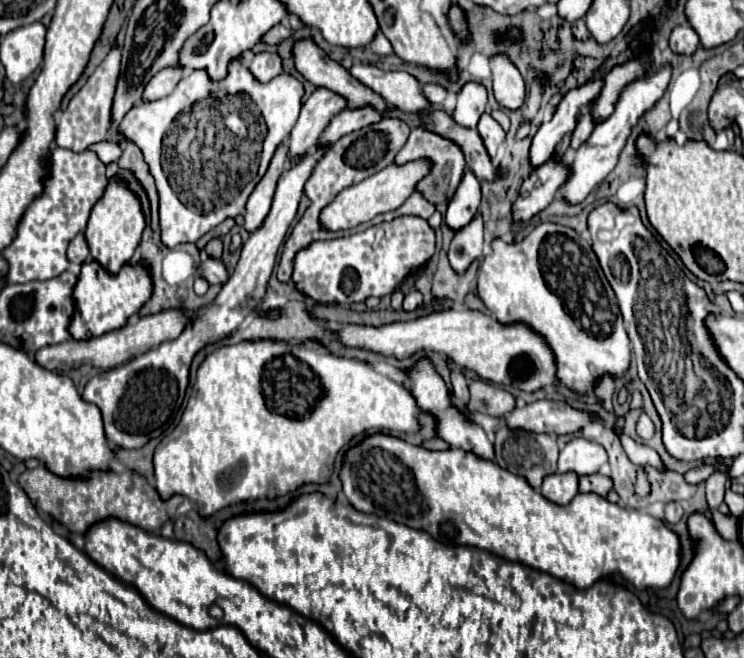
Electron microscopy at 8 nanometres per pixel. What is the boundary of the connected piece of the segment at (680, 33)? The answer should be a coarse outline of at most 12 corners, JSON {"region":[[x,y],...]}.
{"region":[[688,24],[676,26],[670,36],[672,52],[694,54],[698,34]]}

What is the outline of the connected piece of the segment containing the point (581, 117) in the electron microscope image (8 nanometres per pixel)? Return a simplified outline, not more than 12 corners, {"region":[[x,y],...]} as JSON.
{"region":[[580,110],[570,148],[576,150],[592,134],[592,118]]}

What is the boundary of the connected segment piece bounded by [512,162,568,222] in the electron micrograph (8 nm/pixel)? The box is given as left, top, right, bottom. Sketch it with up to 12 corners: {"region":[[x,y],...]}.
{"region":[[546,162],[532,170],[512,204],[526,222],[556,196],[568,168]]}

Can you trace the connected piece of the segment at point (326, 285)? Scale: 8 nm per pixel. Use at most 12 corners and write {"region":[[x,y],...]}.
{"region":[[400,216],[312,242],[292,282],[318,304],[390,294],[434,254]]}

